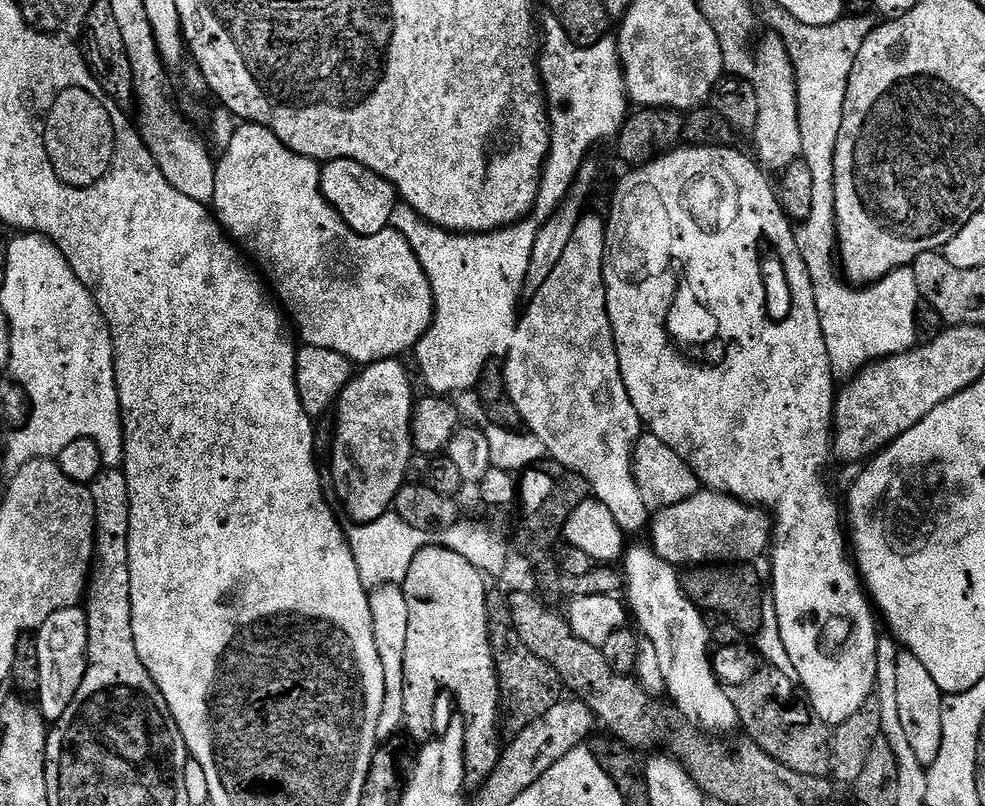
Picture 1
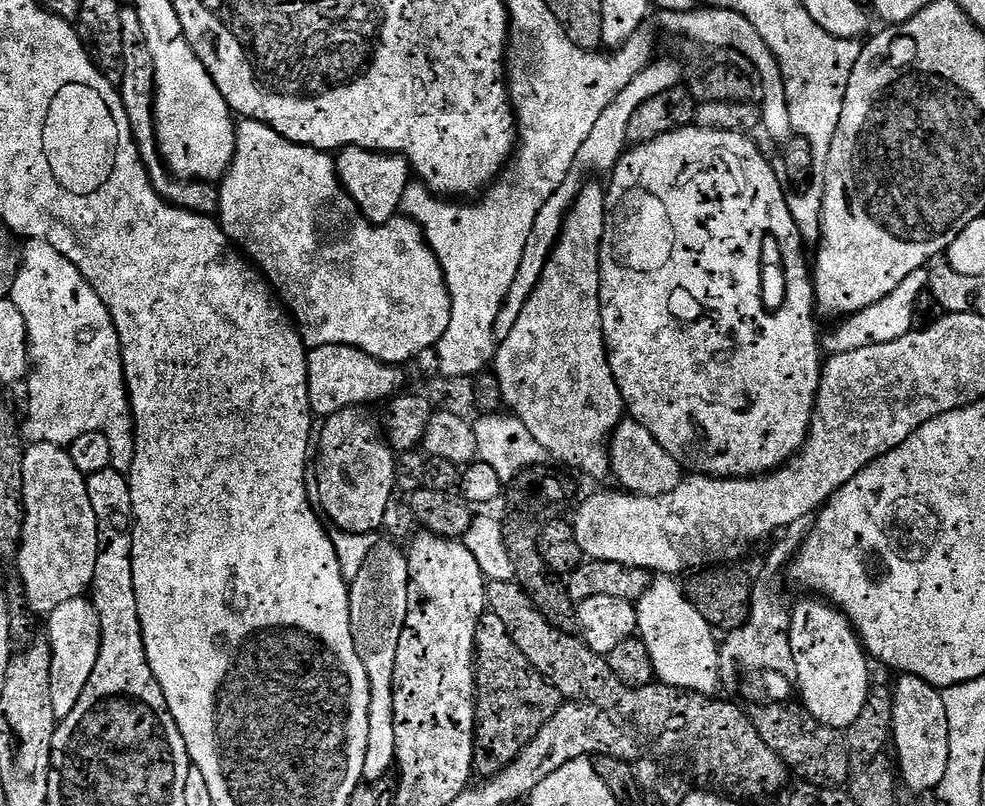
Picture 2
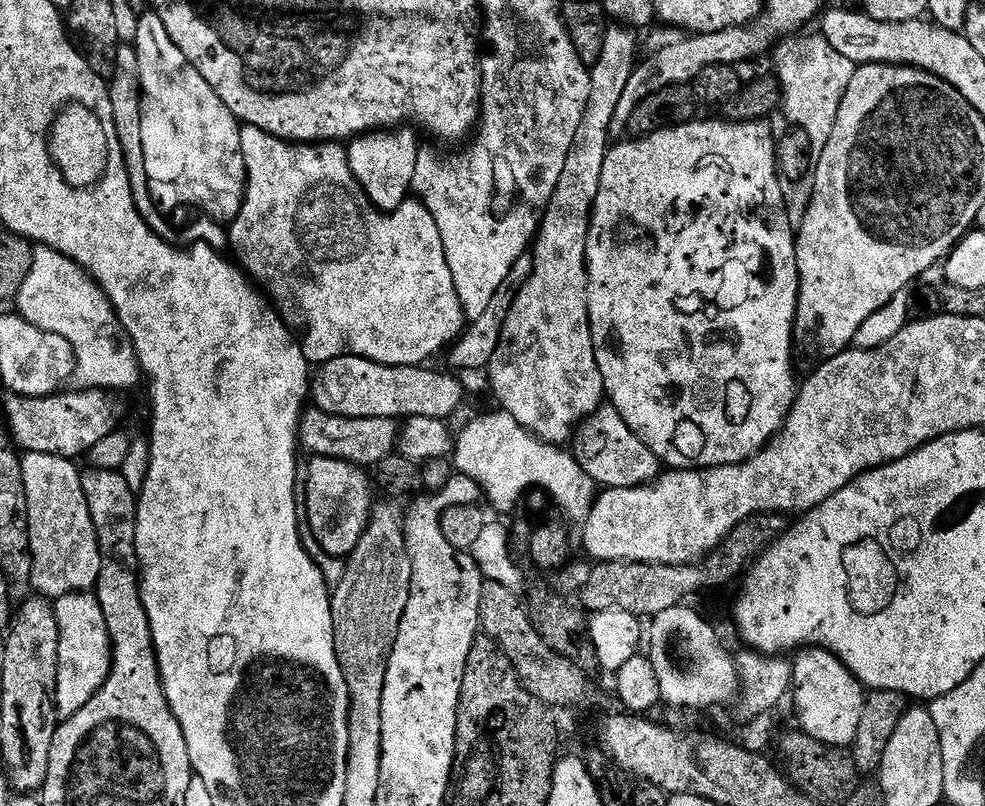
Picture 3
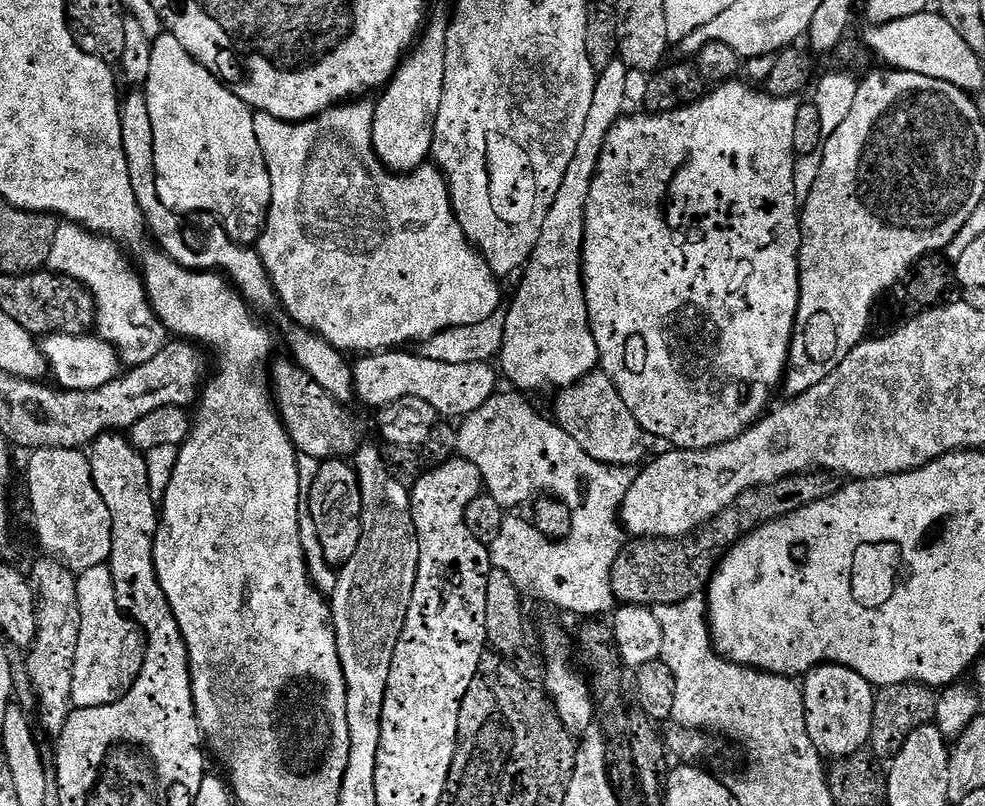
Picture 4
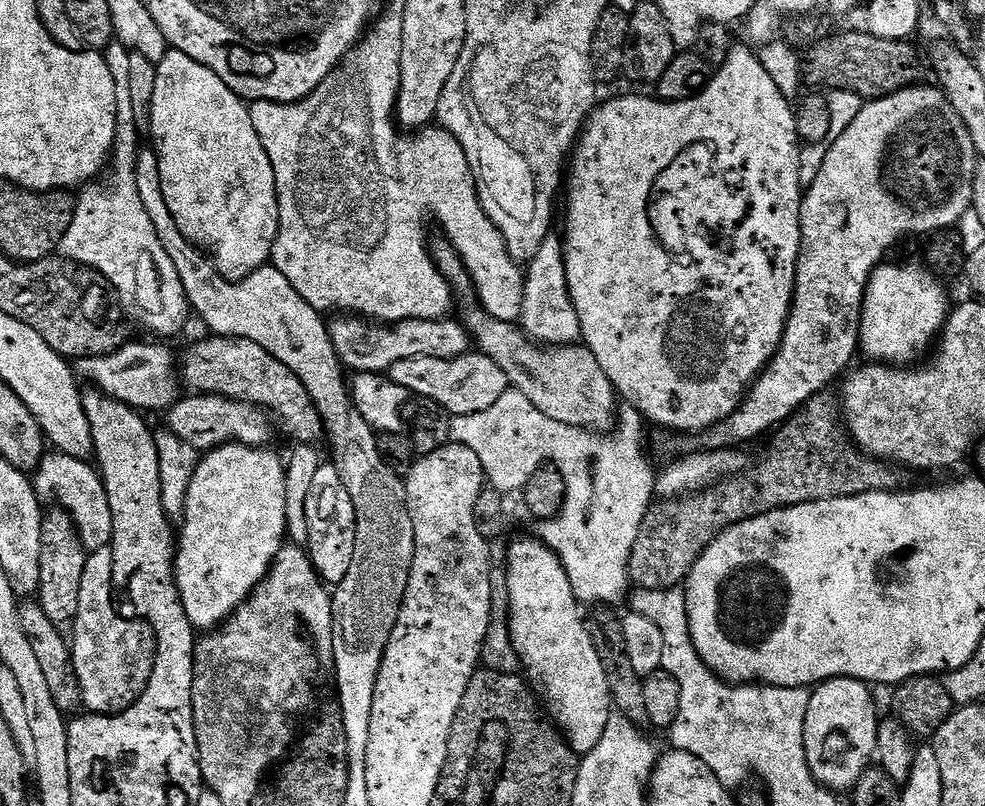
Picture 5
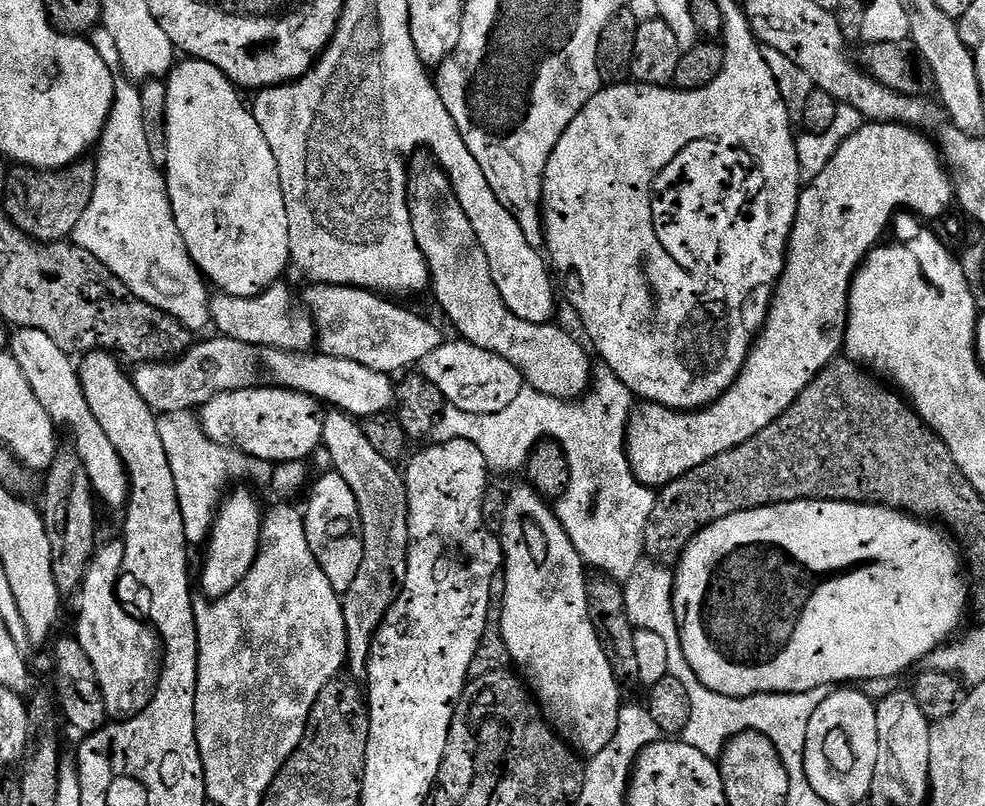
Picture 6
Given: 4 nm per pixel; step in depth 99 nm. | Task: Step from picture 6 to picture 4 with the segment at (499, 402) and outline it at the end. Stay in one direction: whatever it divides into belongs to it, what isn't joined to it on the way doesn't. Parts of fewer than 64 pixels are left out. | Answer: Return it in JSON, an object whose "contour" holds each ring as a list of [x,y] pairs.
{"contour":[[[385,350],[382,352],[378,352],[375,354],[364,354],[359,357],[360,360],[357,363],[353,363],[352,367],[352,391],[354,393],[355,399],[358,401],[361,400],[362,403],[365,404],[366,407],[372,408],[371,410],[379,410],[385,408],[386,406],[390,406],[390,402],[398,402],[398,398],[410,398],[413,396],[414,398],[422,398],[422,402],[430,402],[430,406],[434,406],[434,410],[441,417],[444,418],[452,418],[448,416],[457,416],[457,418],[463,418],[469,416],[471,412],[474,410],[478,410],[480,407],[486,403],[487,400],[491,398],[491,396],[497,395],[498,388],[496,388],[496,376],[498,380],[498,372],[495,367],[491,363],[479,364],[478,362],[470,362],[469,364],[463,364],[462,366],[446,366],[446,362],[434,362],[433,360],[428,360],[426,357],[421,356],[419,354],[413,354],[411,356],[411,351],[408,350]]]}

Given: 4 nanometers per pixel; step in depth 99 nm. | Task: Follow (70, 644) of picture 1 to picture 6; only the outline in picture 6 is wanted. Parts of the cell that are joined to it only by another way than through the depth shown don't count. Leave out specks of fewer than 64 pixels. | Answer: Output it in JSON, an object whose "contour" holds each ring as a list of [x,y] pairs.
{"contour":[[[119,539],[109,544],[101,543],[84,571],[84,580],[80,584],[78,599],[80,599],[80,617],[76,620],[74,639],[79,642],[85,656],[90,660],[96,680],[104,696],[107,715],[112,718],[131,718],[146,710],[146,706],[156,693],[156,682],[162,663],[158,655],[158,637],[147,623],[139,619],[131,620],[126,609],[120,605],[118,595],[120,577],[124,571],[124,546]]]}

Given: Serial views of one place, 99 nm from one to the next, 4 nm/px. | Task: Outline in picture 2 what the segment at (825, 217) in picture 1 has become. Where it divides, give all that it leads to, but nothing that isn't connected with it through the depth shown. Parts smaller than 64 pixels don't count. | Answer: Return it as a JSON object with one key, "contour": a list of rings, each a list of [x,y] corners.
{"contour":[[[923,267],[914,270],[882,302],[874,302],[874,306],[866,306],[866,310],[855,312],[852,316],[845,316],[840,324],[828,337],[823,337],[822,348],[825,353],[849,352],[850,350],[862,350],[862,346],[874,346],[882,342],[894,342],[894,338],[902,338],[908,332],[913,331],[912,315],[916,312],[916,303],[920,295],[925,295],[928,287],[928,268]]]}

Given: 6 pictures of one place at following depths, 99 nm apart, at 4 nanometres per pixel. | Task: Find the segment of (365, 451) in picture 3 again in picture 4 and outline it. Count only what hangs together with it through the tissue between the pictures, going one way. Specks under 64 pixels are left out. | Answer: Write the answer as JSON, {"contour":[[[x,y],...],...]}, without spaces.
{"contour":[[[291,359],[275,360],[270,364],[270,395],[297,453],[308,454],[321,462],[355,457],[362,437],[355,418],[344,409],[347,407],[330,394],[326,394],[326,390],[322,390],[322,386],[318,386],[318,382],[314,382],[314,378],[310,378],[310,374],[306,374]]]}

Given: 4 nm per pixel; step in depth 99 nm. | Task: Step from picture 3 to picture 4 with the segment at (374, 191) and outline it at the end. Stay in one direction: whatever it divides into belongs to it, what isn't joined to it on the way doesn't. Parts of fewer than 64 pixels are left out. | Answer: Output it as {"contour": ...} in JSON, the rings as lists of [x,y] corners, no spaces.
{"contour":[[[436,20],[423,29],[413,49],[396,69],[391,80],[379,93],[372,119],[372,150],[393,174],[407,174],[429,163],[432,143],[436,141],[434,126],[438,106],[442,106],[442,90],[446,74],[446,42],[448,24]]]}

